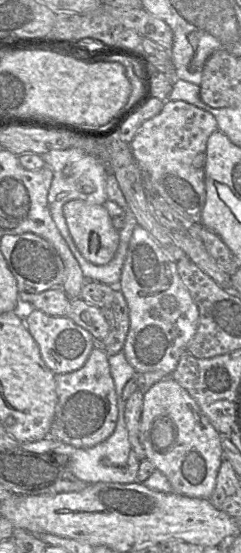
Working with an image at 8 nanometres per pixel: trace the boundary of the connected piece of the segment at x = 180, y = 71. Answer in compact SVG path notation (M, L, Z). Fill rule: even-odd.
M178 32L173 36L172 47L169 50L170 59L174 65L174 75L178 80L184 80L196 85L202 81L202 69L204 66L204 56L202 47L196 47L192 54L190 46L186 40L186 33Z

